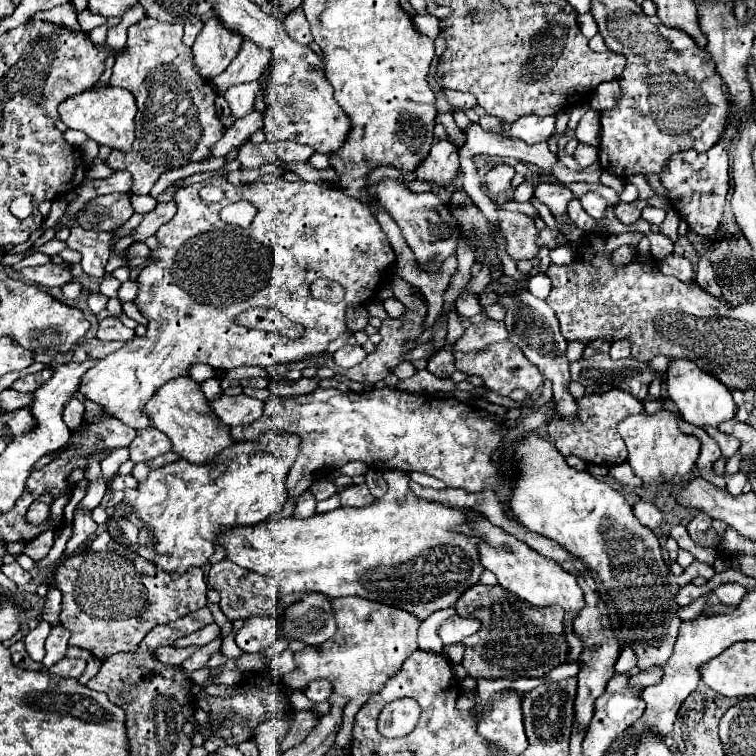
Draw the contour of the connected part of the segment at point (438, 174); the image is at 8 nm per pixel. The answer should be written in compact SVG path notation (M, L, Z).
M437 139L429 149L429 155L413 171L417 179L427 179L437 185L447 185L459 171L459 149L447 141Z

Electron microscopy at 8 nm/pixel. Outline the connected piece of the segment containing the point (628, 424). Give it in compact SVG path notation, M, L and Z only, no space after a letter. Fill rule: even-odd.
M661 411L657 415L633 415L619 423L619 433L629 451L629 465L633 473L641 477L645 485L673 485L691 477L695 461L699 457L699 439L695 435L685 435L679 431L675 415Z

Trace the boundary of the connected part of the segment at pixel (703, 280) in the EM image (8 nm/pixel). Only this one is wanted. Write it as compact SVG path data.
M699 255L699 263L697 263L697 275L695 275L695 281L705 289L709 291L711 295L715 297L721 297L721 289L715 281L715 273L713 273L713 267L711 263L707 261L705 255Z

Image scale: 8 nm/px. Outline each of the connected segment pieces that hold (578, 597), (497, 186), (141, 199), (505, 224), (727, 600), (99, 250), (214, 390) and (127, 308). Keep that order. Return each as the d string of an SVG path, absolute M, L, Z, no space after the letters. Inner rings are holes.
M467 511L467 517L469 517L469 527L483 535L483 543L479 547L481 565L497 575L497 581L503 589L515 593L517 597L525 599L533 607L559 605L561 609L565 609L565 613L579 615L579 611L585 607L585 595L583 595L577 579L571 573L563 571L553 559L539 555L523 541L515 539L513 535L505 533L503 529L499 529L495 525L491 525L485 517L477 517L473 511ZM501 545L509 545L511 551L505 551Z
M501 163L501 165L495 165L487 175L485 175L485 187L489 193L497 195L497 193L503 193L509 185L511 185L511 179L515 175L515 169L507 163Z
M131 193L131 203L133 203L133 209L143 215L153 211L157 205L157 201L151 195L135 195L135 193Z
M519 211L507 215L507 219L501 219L497 223L499 235L505 239L505 251L511 259L533 259L539 253L537 245L537 227L535 221L529 215L523 215Z
M725 583L725 585L719 585L715 589L715 595L719 597L719 601L727 607L737 607L745 593L747 593L747 589L739 583Z
M75 215L67 221L67 227L71 229L67 245L69 245L69 249L75 249L83 255L83 259L81 259L83 271L91 277L103 279L107 273L105 267L107 267L107 261L111 255L109 249L111 249L111 243L115 241L115 233L83 229L77 223Z
M211 379L211 381L205 381L205 383L201 383L201 389L203 389L205 397L209 397L209 399L215 399L217 395L223 395L221 381L219 381L219 379Z
M133 301L122 304L122 310L129 318L132 318L138 324L147 325L147 319L139 312Z

